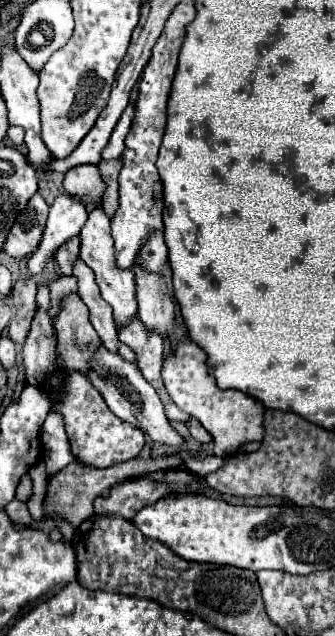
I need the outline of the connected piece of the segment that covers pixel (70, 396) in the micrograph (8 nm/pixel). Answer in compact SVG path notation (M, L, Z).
M65 370L63 374L65 376L63 376L61 392L51 396L51 410L63 416L63 424L73 456L79 462L97 468L113 466L117 462L125 462L133 456L139 456L139 452L145 446L145 436L141 434L141 430L137 430L129 422L119 420L105 406L105 400L97 394L97 390L93 390L93 384L81 372Z

